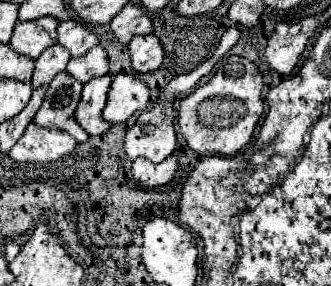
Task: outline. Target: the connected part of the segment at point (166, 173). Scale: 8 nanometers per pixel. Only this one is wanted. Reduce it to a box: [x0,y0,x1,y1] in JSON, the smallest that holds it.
[133,156,179,188]

